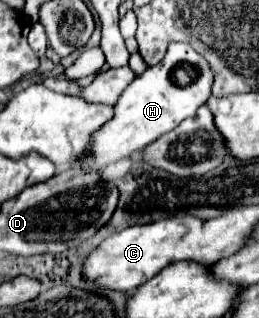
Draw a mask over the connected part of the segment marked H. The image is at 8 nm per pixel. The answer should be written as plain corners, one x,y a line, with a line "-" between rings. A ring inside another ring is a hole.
170,43
164,59
158,65
148,67
142,75
138,75
120,95
114,119
110,119
100,131
94,133
92,155
84,157
80,165
84,169
104,169
108,163
134,157
146,145
150,145
164,133
178,127
184,119
194,115
198,107
206,105
206,101
212,95
212,83
214,83
214,73
210,69
210,63
202,55
198,55
186,43
-
182,63
190,63
196,69
196,79
186,85
178,85
172,81
172,73

